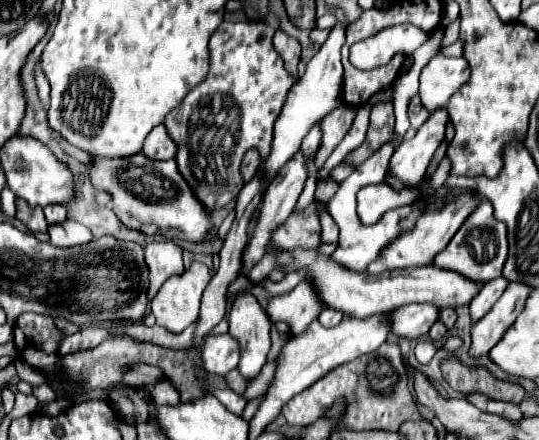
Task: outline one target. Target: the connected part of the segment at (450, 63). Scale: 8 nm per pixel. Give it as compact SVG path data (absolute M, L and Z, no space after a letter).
M436 55L422 71L420 75L420 99L424 103L424 107L428 111L436 111L440 107L444 107L450 97L468 81L470 77L470 69L468 69L468 63L464 57L460 59L454 59L454 57L446 57L446 55Z

